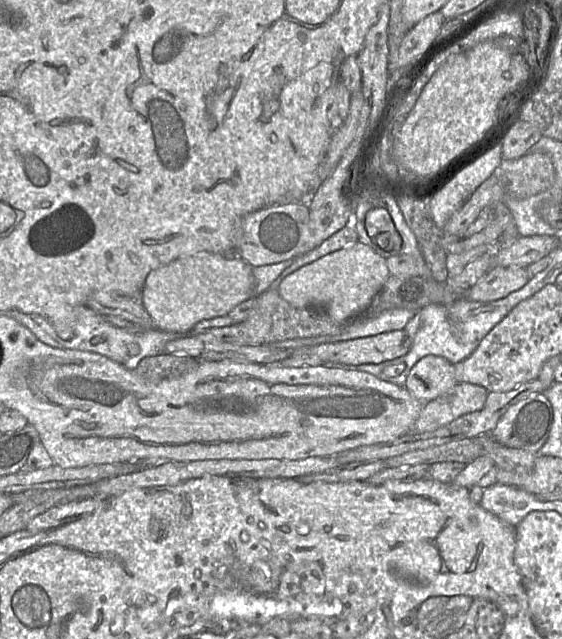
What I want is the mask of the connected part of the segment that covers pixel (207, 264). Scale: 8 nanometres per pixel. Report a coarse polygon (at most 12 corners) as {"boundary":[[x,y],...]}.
{"boundary":[[183,256],[152,270],[142,305],[189,334],[255,297],[239,257]]}

